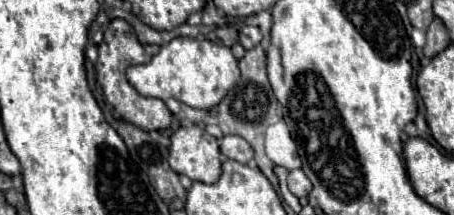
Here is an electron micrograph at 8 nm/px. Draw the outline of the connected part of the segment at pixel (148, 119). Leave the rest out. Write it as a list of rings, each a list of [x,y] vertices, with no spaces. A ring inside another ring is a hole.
[[[113,19],[107,29],[105,29],[105,39],[99,45],[99,59],[95,63],[95,71],[97,71],[97,83],[103,89],[105,101],[113,105],[113,109],[121,115],[121,119],[125,119],[127,123],[133,123],[135,127],[141,127],[143,131],[153,131],[153,129],[167,129],[171,125],[171,111],[167,109],[167,105],[161,99],[153,99],[153,97],[141,97],[127,81],[125,71],[131,63],[147,63],[151,57],[145,53],[143,45],[137,41],[137,35],[133,31],[133,27],[123,21],[123,19]]]

